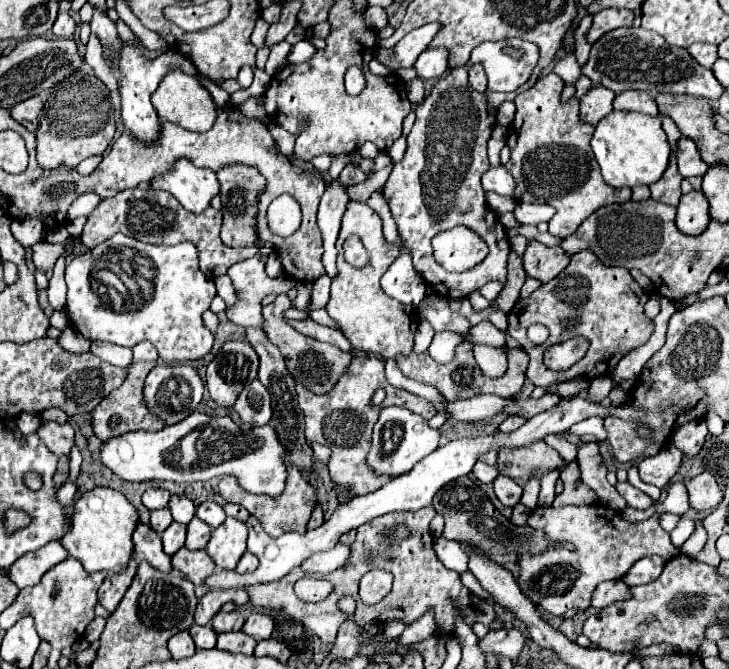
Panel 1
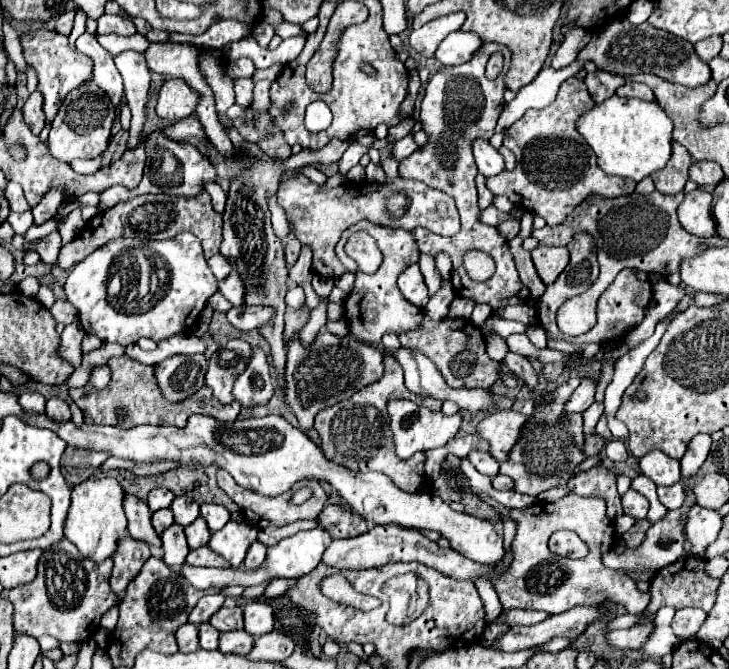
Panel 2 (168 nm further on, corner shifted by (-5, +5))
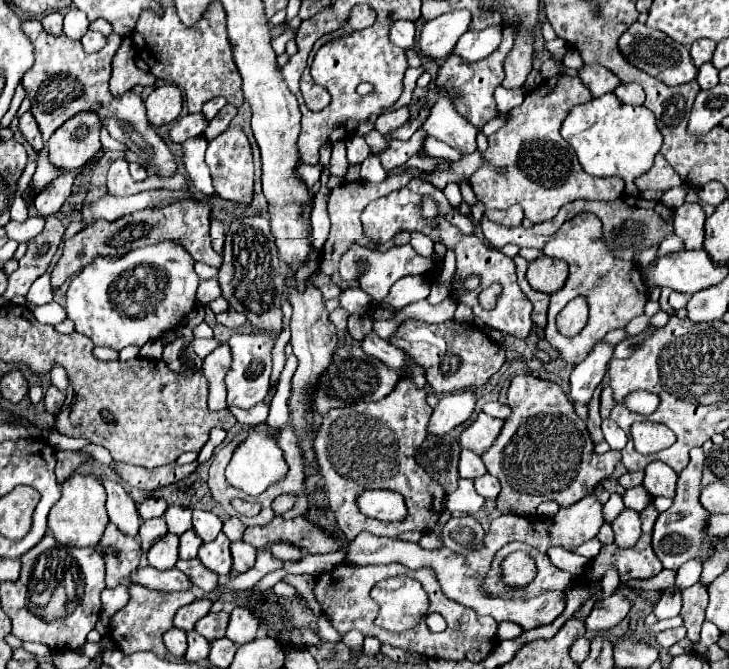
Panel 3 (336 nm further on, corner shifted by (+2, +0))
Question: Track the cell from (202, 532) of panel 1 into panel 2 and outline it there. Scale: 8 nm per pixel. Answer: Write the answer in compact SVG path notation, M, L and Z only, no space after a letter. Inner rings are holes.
M198 516L190 526L186 526L184 530L186 530L188 546L190 546L192 550L208 544L208 540L210 540L210 528L208 528L208 524L204 522L204 518L200 518L200 516Z

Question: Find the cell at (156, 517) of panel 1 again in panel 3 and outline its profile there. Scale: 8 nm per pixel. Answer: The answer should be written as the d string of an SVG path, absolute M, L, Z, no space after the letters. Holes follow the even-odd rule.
M163 517L143 521L141 527L139 527L139 537L141 537L141 549L143 549L143 553L147 553L151 549L151 545L157 539L161 539L165 533L167 533L167 525L165 525Z

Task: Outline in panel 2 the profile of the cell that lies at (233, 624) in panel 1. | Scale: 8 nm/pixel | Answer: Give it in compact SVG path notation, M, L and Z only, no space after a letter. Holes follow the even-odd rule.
M234 606L234 608L220 608L212 618L210 624L220 630L220 632L228 632L228 630L240 630L244 626L242 620L242 608Z

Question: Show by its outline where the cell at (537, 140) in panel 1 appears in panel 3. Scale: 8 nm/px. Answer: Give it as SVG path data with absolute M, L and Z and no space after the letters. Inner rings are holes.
M559 75L543 81L525 95L525 101L511 109L505 125L489 137L489 147L483 151L483 165L469 179L475 197L493 209L521 205L527 219L541 223L553 219L559 209L571 201L615 201L625 189L621 177L593 177L583 171L575 151L561 137L559 129L571 107L591 99L589 89L579 77Z

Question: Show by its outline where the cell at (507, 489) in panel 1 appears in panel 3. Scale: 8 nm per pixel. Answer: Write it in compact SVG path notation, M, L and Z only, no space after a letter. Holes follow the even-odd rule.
M481 475L481 477L477 477L475 481L475 489L477 489L477 493L481 495L481 497L491 497L491 499L495 499L497 495L499 495L499 491L501 491L501 487L499 487L499 481L497 481L497 477L493 477L493 475Z

